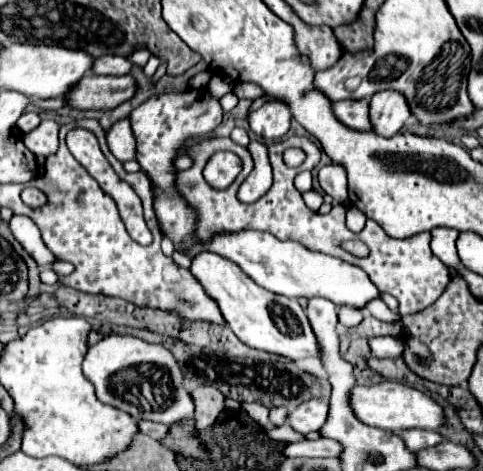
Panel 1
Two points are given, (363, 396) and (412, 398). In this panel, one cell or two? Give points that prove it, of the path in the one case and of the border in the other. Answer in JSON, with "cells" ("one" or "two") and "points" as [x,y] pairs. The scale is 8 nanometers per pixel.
{"cells":"one","points":[[387,403]]}

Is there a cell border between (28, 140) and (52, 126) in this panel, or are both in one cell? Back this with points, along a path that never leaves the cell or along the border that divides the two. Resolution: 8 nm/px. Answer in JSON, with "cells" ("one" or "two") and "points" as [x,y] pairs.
{"cells":"one","points":[[40,134]]}

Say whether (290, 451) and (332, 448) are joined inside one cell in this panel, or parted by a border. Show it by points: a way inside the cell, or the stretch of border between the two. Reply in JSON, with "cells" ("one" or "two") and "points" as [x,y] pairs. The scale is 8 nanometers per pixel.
{"cells":"one","points":[[311,445]]}

